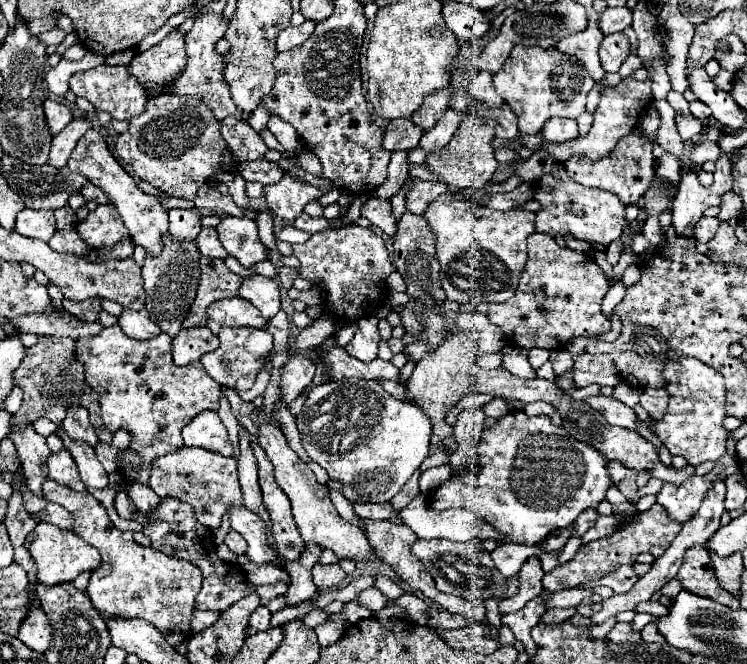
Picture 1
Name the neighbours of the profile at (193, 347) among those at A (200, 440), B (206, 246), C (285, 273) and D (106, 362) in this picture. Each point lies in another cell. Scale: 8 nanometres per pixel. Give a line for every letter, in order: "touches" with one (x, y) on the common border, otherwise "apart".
A: apart
B: apart
C: apart
D: touches (173, 359)

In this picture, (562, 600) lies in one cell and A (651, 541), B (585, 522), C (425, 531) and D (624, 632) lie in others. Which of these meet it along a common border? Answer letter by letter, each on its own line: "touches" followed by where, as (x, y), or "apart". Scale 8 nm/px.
A: touches (563, 589)
B: apart
C: apart
D: apart

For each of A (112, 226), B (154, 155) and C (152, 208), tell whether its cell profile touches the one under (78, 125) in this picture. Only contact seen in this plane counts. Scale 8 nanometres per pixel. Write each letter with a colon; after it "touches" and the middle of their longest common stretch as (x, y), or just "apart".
A: apart
B: apart
C: touches (77, 143)

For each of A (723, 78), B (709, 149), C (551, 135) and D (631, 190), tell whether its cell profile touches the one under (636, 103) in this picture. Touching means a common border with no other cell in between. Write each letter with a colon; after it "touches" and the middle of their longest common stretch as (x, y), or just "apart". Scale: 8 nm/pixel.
A: apart
B: apart
C: touches (560, 143)
D: touches (598, 158)

